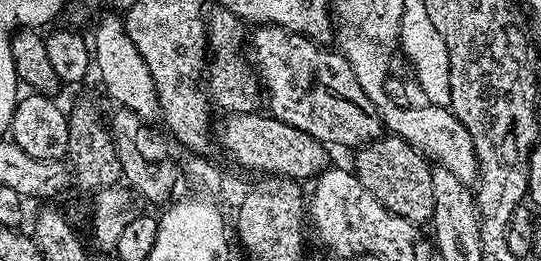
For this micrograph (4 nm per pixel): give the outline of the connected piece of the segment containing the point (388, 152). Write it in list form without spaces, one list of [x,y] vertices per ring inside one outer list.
[[[382,135],[355,150],[354,174],[390,211],[413,225],[427,224],[433,217],[435,199],[432,167],[422,153],[393,135]]]

